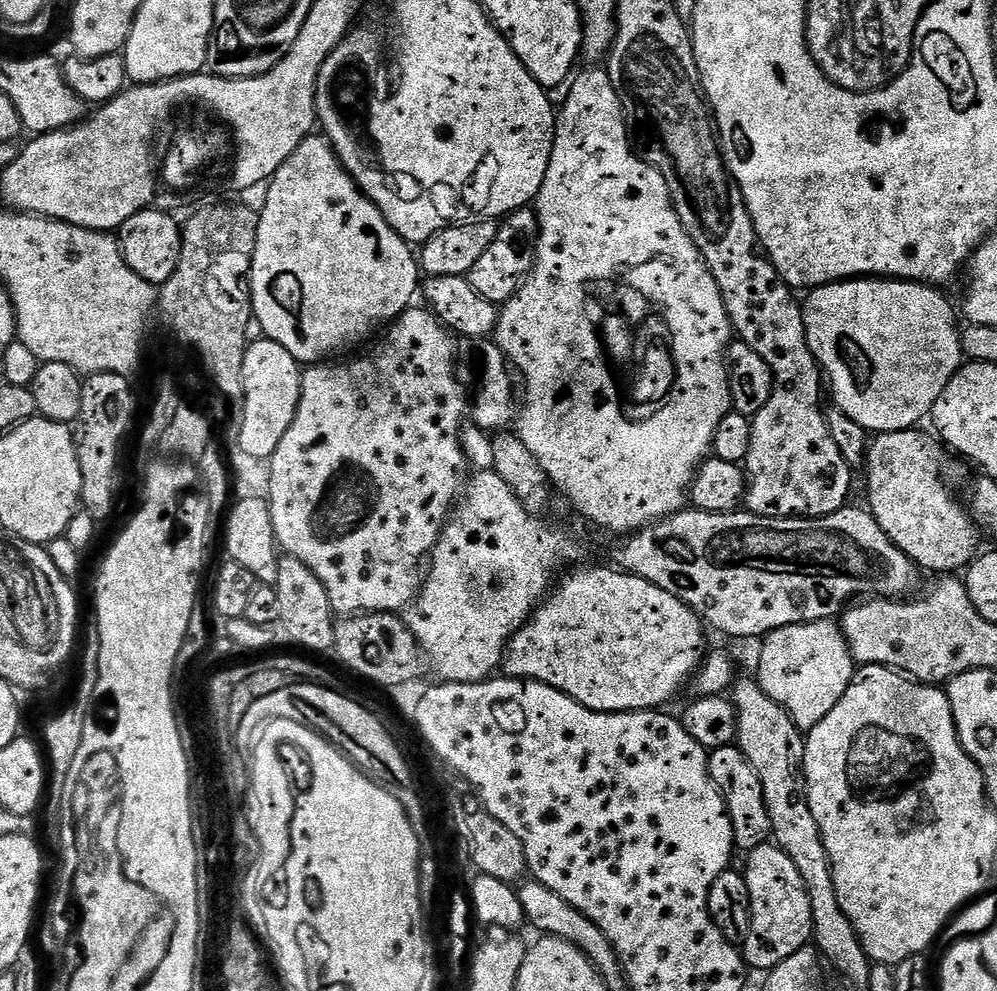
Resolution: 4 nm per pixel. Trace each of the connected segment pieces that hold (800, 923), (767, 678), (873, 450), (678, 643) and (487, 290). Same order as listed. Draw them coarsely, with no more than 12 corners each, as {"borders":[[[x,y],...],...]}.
{"borders":[[[775,843],[747,853],[749,969],[813,939],[798,866]],[[830,619],[763,637],[760,689],[801,730],[858,667]],[[935,435],[868,445],[868,504],[917,569],[956,574],[981,529]],[[577,567],[503,675],[595,712],[663,709],[706,655],[689,604]],[[531,207],[499,221],[466,278],[503,306],[531,273],[540,223]]]}

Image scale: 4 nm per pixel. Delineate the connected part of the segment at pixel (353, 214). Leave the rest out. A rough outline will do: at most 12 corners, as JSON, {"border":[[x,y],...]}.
{"border":[[313,134],[259,209],[252,311],[304,366],[417,299],[415,251]]}

